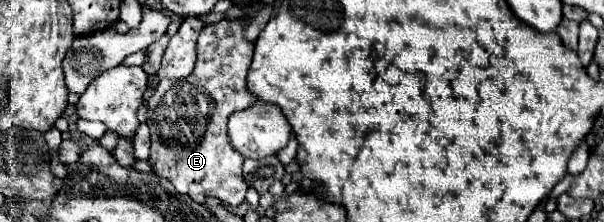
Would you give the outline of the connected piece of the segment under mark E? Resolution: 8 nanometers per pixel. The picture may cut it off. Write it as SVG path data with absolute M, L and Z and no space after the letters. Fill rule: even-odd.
M238 17L206 25L200 33L200 61L194 73L186 79L162 79L148 99L146 123L152 133L150 161L154 163L154 173L168 179L178 193L190 195L196 203L204 203L208 195L214 195L238 206L249 188L242 175L244 157L232 147L228 135L228 117L256 101L246 85L254 53L254 41L244 37L248 23L248 17Z

